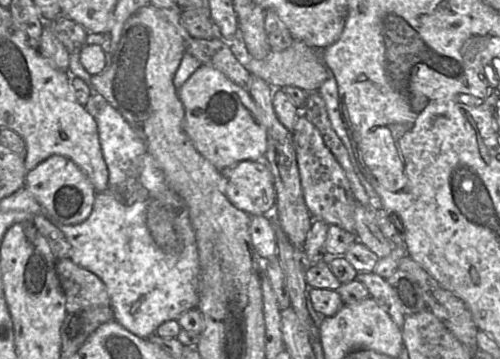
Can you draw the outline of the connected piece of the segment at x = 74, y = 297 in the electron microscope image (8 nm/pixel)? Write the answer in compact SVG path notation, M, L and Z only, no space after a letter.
M69 258L57 259L55 270L65 295L67 313L110 305L104 283L91 271L75 264Z

